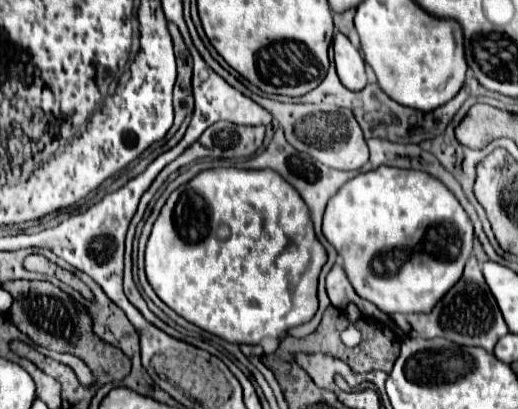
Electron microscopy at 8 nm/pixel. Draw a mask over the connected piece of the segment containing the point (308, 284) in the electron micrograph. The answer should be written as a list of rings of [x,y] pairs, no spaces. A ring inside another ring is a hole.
[[[220,167],[220,169],[208,169],[208,171],[198,173],[192,181],[188,181],[188,183],[180,185],[176,191],[172,191],[172,195],[164,203],[164,207],[152,227],[152,233],[150,233],[150,239],[146,245],[146,277],[148,277],[148,283],[152,285],[152,289],[156,291],[156,295],[186,321],[226,339],[228,343],[236,343],[236,345],[242,345],[242,343],[258,345],[264,337],[280,339],[290,327],[310,321],[314,317],[314,313],[318,311],[316,287],[318,287],[318,275],[320,275],[320,269],[324,263],[326,263],[326,251],[324,251],[322,243],[316,239],[306,203],[296,193],[296,189],[292,189],[292,185],[288,185],[274,171],[248,171],[248,169]],[[222,225],[228,227],[228,231],[230,231],[230,237],[224,241],[220,241],[220,237],[216,237],[216,227],[222,227]]]

